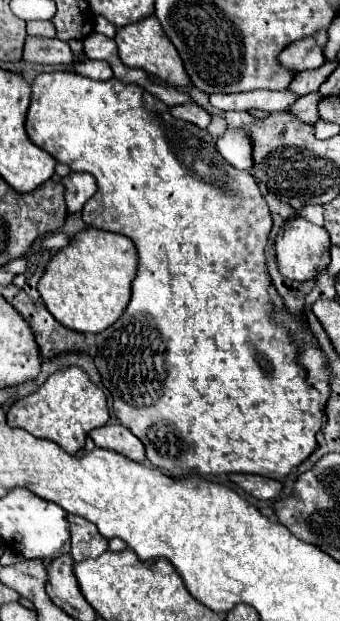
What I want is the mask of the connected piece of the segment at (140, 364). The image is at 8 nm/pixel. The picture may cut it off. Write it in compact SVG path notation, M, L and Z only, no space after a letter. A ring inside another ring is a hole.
M70 71L40 73L32 81L32 99L26 113L26 133L34 145L48 151L58 163L68 165L74 173L90 173L96 179L98 191L82 209L82 219L88 227L100 227L102 231L114 231L134 241L140 263L136 279L132 281L132 299L124 315L106 331L96 335L96 367L102 375L102 383L112 393L112 409L116 417L126 425L146 447L146 457L158 469L168 471L172 477L186 475L228 475L228 473L254 473L268 479L282 479L302 461L306 461L316 449L316 433L322 427L322 411L318 407L320 393L308 385L306 371L296 363L296 349L290 337L270 317L270 277L264 263L264 247L272 229L272 217L268 205L256 187L250 173L238 171L224 163L216 151L214 139L192 123L172 117L170 107L160 99L154 99L138 85L124 85L118 79L94 81Z

